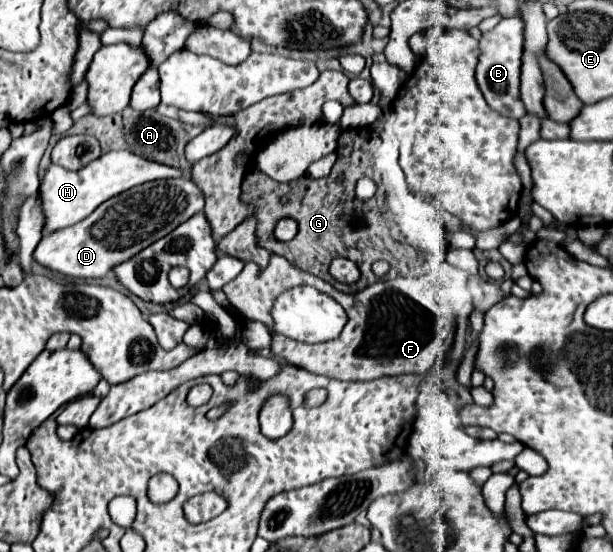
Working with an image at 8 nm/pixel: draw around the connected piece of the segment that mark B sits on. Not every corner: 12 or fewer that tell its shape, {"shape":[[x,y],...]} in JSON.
{"shape":[[524,23],[484,32],[476,82],[492,110],[522,118]]}

